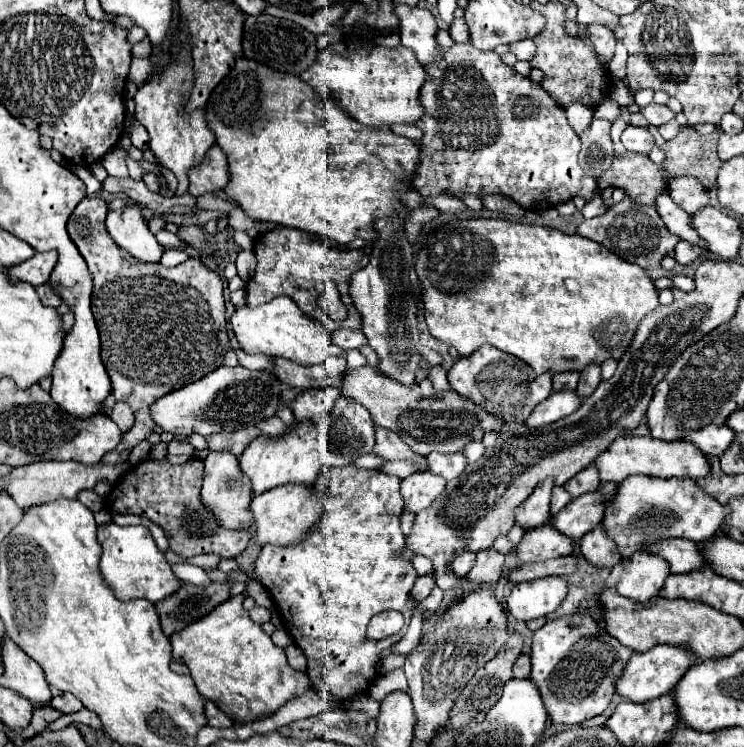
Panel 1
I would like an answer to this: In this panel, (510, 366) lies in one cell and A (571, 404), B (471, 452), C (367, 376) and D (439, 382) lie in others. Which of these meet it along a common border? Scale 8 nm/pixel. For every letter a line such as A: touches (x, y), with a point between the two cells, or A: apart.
A: touches (536, 405)
B: apart
C: touches (477, 404)
D: touches (448, 379)

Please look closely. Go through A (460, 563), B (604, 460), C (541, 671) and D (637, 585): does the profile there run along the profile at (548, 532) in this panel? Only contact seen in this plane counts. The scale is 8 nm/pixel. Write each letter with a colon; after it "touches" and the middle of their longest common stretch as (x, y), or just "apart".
A: apart
B: apart
C: apart
D: apart

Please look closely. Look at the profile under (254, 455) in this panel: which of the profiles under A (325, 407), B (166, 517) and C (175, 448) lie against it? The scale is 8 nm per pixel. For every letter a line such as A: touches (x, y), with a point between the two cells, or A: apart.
A: touches (309, 421)
B: apart
C: apart

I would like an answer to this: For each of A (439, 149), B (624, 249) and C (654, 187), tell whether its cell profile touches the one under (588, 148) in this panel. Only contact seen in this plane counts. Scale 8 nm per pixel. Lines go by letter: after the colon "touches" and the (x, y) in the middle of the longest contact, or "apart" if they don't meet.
A: touches (580, 165)
B: apart
C: touches (606, 170)

